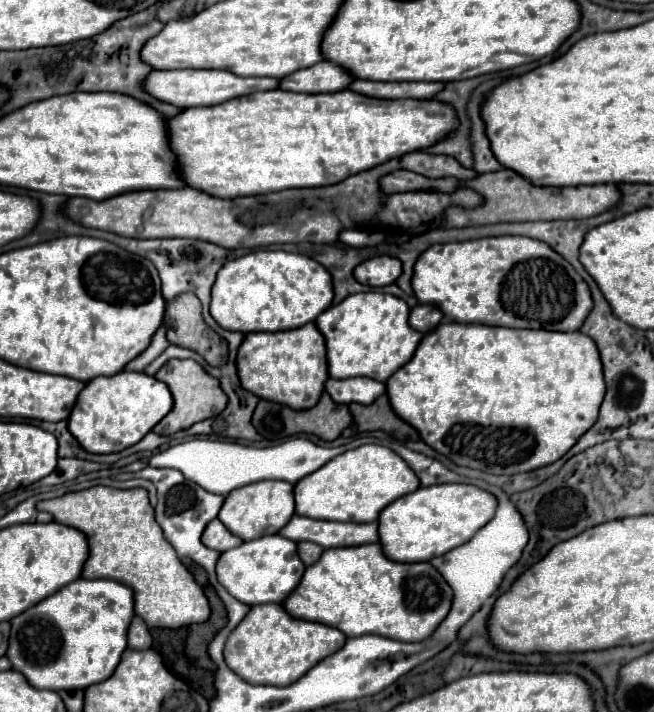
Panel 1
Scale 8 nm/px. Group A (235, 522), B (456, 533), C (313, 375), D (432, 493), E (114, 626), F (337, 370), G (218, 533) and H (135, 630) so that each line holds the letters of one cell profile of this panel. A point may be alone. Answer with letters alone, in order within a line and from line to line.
A
B D
C
E
F
G
H

